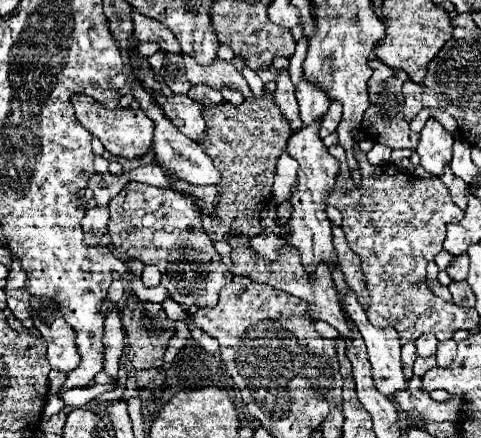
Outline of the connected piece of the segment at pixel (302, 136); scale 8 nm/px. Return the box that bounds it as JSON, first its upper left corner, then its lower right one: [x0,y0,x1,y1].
[278,121,338,273]

